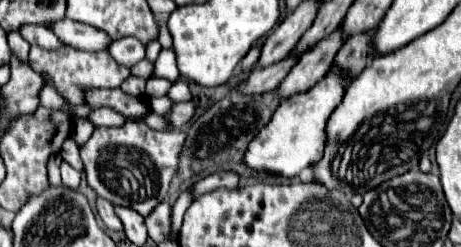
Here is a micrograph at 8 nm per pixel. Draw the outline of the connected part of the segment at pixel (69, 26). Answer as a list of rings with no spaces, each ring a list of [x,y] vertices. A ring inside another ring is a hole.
[[[69,18],[49,24],[49,30],[53,30],[53,34],[63,44],[73,46],[77,50],[107,50],[107,44],[111,42],[111,38],[105,32],[101,32],[89,24],[73,22]]]

